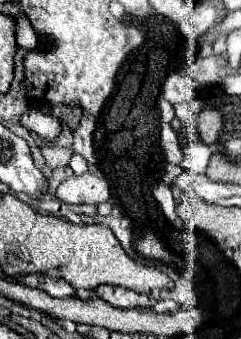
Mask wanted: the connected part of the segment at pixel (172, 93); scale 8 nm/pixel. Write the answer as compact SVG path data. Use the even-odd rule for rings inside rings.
M172 72L164 84L162 84L162 96L170 102L170 104L178 104L184 100L192 100L196 96L196 82L186 76L186 74L178 74Z

